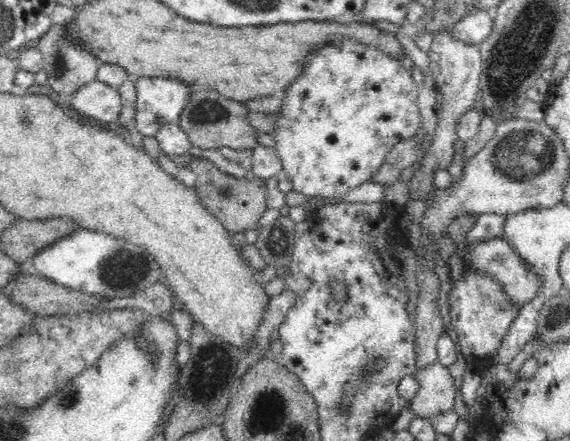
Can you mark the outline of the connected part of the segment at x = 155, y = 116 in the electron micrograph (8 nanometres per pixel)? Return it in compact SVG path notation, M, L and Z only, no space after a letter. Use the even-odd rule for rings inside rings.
M136 77L137 131L155 137L169 122L180 119L194 87L181 80L164 77Z

